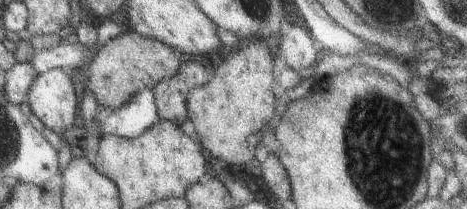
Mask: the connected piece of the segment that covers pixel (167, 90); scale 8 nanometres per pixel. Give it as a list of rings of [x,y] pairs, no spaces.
[[[185,58],[172,77],[160,79],[151,88],[153,103],[159,119],[172,121],[181,126],[187,121],[186,93],[205,83],[210,77],[210,70],[205,65]]]

